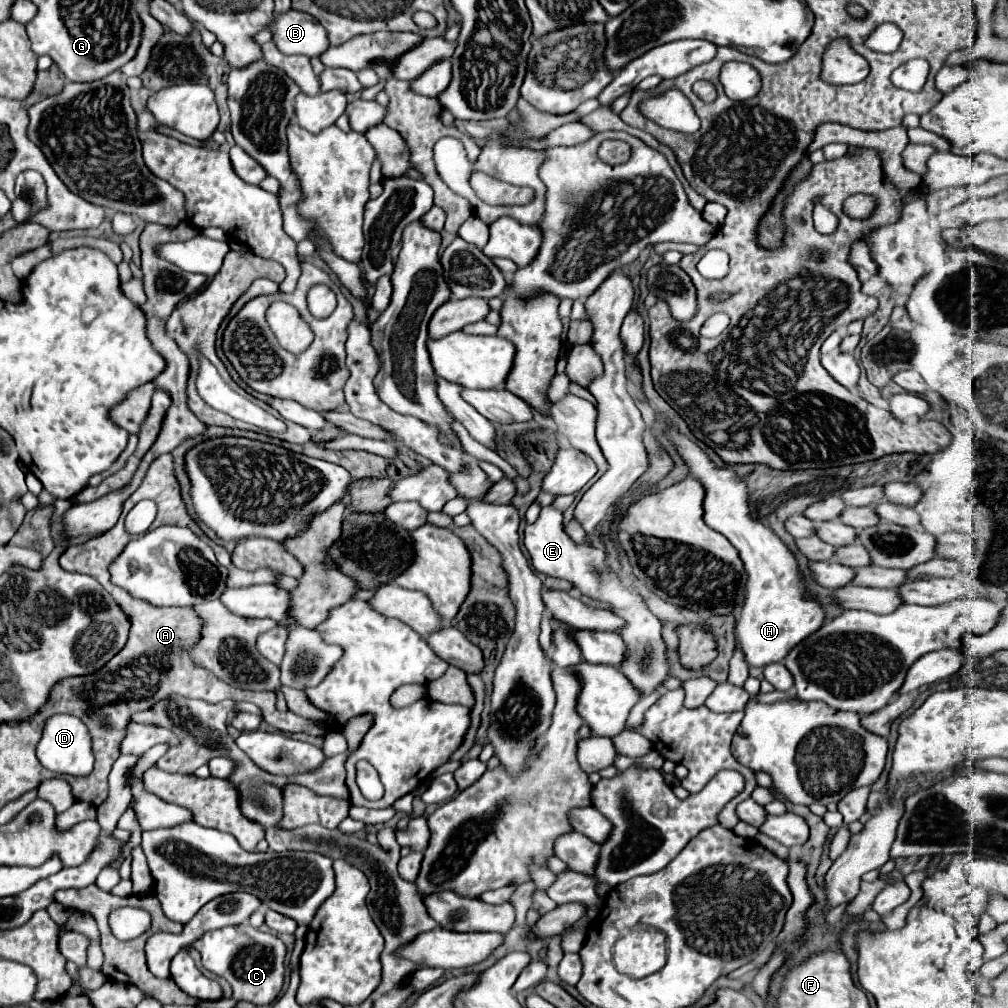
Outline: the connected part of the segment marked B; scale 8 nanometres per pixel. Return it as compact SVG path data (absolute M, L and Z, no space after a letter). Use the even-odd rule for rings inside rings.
M280 12L268 24L268 30L272 32L272 42L282 54L304 54L312 58L328 48L326 30L306 12Z

